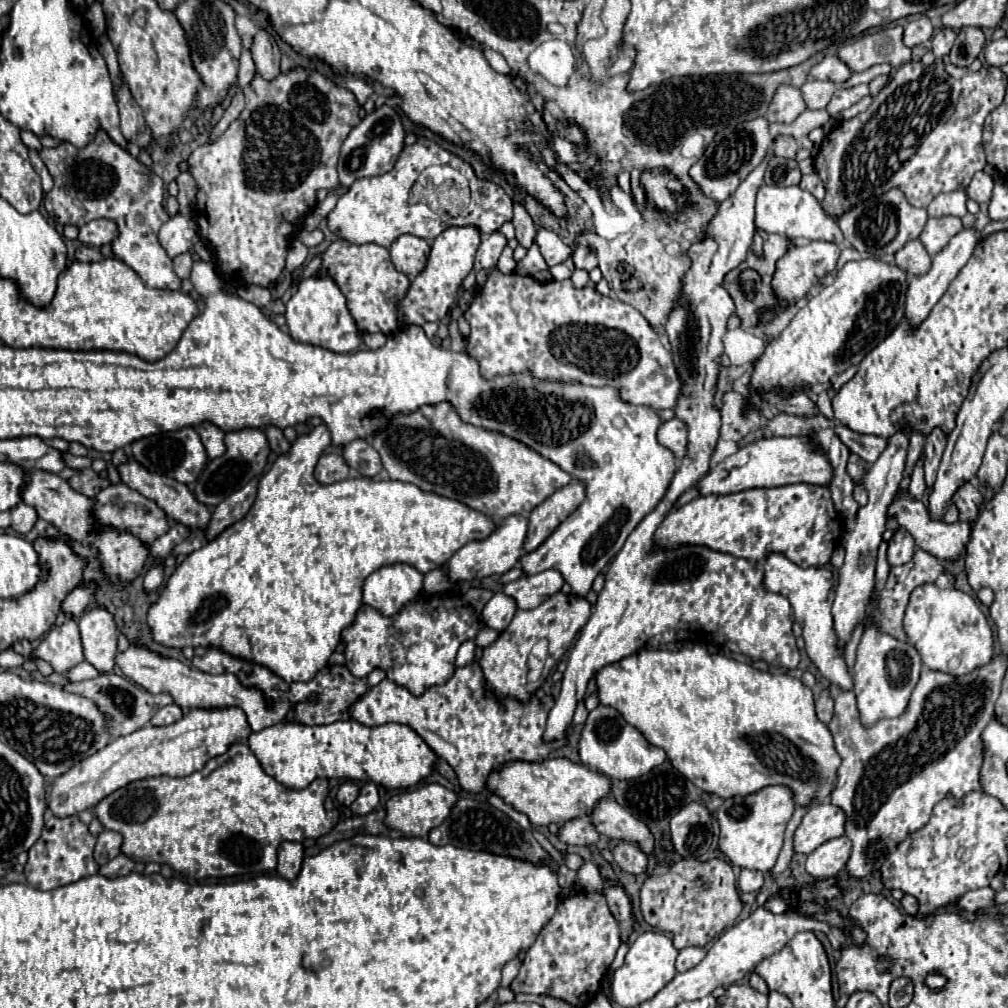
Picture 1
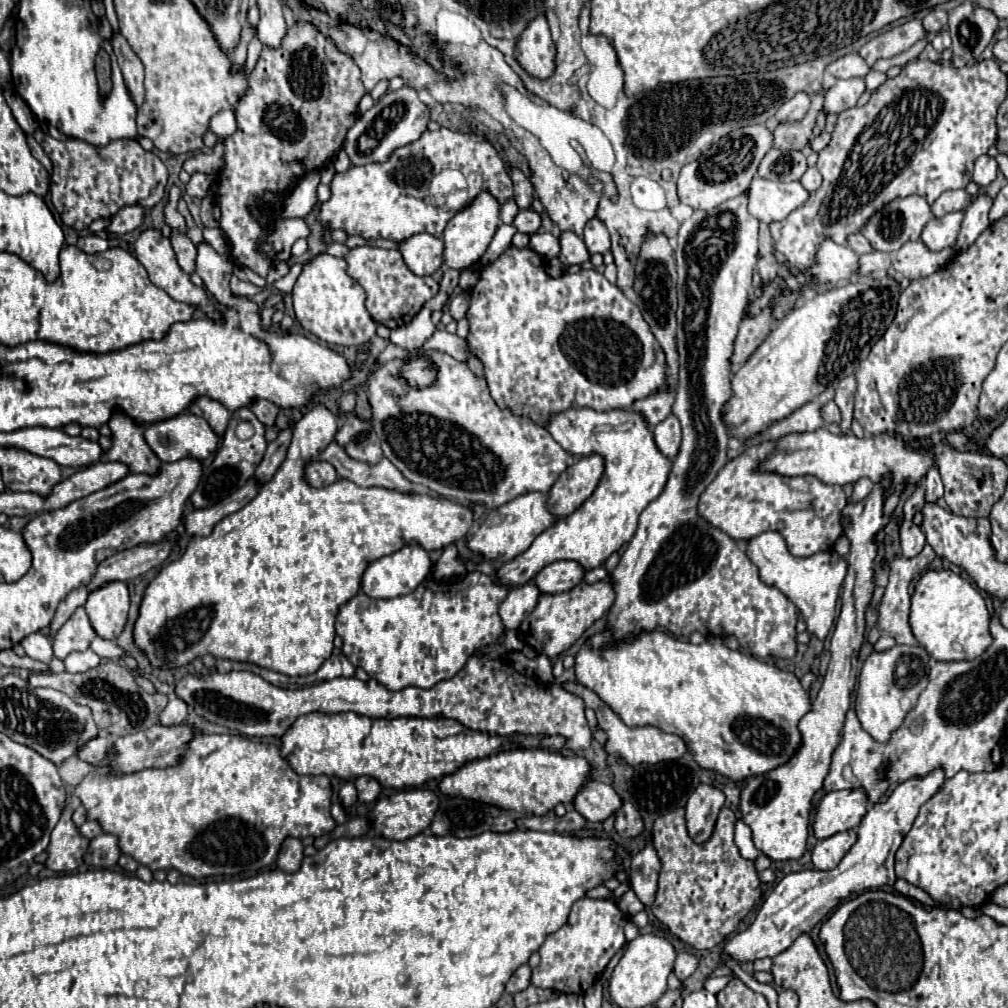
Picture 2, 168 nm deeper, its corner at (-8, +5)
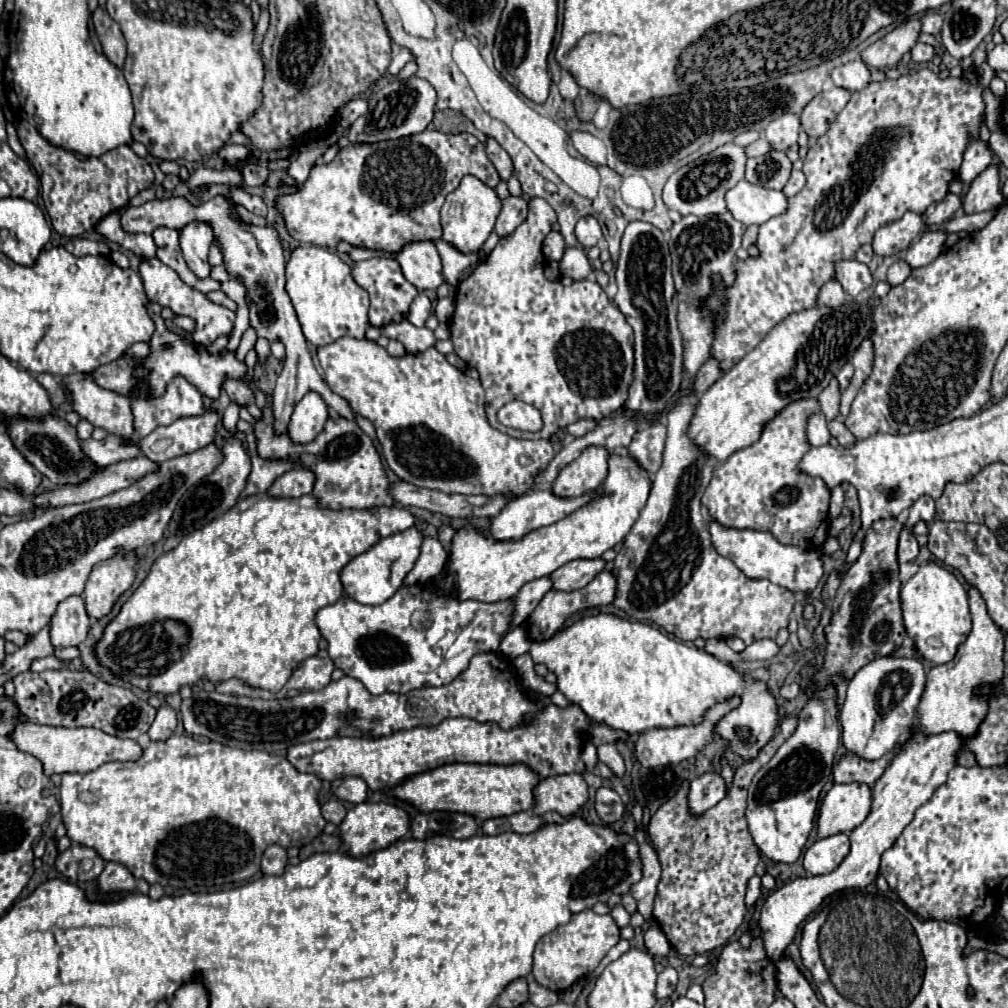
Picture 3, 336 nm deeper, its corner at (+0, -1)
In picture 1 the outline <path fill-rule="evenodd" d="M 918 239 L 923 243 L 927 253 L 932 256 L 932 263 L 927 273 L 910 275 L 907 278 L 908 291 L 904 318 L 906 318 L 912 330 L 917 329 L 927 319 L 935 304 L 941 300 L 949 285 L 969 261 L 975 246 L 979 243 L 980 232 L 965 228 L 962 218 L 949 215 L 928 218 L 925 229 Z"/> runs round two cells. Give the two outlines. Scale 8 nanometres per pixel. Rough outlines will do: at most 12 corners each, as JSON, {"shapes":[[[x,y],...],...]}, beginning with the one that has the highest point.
{"shapes":[[[928,218],[918,238],[935,256],[963,231],[962,218]],[[963,228],[907,278],[906,321],[927,319],[969,261],[980,232]]]}

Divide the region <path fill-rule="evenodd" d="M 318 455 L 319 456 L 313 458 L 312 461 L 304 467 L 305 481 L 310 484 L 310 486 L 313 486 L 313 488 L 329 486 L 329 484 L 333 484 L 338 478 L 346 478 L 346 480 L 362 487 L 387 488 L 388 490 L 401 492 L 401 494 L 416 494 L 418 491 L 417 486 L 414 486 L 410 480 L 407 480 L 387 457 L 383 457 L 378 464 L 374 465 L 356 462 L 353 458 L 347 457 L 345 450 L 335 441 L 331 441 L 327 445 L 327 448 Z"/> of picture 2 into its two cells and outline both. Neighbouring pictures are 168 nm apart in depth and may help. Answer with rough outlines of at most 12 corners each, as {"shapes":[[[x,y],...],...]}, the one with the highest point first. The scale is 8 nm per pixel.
{"shapes":[[[331,441],[312,461],[329,462],[339,478],[357,486],[416,494],[387,457],[356,462]],[[311,461],[304,467],[305,481],[322,488],[338,480],[329,462]]]}

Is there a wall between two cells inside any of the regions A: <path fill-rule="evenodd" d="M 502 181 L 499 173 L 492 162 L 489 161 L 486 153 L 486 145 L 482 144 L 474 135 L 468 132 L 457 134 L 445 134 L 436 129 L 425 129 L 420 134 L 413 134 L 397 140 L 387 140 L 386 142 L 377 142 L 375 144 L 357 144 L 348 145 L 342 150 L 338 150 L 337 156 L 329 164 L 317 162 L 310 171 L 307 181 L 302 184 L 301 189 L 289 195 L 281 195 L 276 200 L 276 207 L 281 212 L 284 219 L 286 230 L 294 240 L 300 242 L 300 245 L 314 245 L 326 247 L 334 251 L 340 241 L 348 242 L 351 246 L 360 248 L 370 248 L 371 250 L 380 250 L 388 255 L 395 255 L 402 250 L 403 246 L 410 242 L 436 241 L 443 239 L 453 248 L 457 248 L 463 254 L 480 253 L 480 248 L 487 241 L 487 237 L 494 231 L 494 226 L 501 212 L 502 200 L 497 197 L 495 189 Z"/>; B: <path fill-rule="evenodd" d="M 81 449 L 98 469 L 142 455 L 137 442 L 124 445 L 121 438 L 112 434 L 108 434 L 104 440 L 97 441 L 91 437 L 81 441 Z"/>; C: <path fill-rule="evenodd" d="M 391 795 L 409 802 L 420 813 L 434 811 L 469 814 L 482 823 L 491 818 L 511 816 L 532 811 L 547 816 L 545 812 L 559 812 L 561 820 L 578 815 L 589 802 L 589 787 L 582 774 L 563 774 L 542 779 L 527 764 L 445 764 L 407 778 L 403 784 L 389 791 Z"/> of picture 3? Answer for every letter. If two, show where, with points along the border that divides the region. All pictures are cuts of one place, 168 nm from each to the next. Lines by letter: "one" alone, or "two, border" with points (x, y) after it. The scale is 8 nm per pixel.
A: two, border (493, 188), (475, 175), (467, 174), (446, 197), (440, 207), (439, 223), (442, 238)
B: one
C: two, border (542, 779), (533, 790), (535, 803), (532, 811)

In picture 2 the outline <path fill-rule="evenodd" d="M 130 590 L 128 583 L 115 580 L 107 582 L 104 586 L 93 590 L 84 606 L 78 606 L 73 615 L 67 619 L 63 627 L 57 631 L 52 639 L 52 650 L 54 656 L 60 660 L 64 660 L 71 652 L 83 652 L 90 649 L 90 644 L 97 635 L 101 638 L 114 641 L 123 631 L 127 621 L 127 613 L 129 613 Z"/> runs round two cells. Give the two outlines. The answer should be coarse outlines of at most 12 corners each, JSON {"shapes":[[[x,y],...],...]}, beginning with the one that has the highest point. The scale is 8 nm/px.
{"shapes":[[[128,583],[93,590],[84,605],[93,629],[114,641],[129,613]],[[78,606],[53,637],[53,654],[64,660],[83,652],[97,633]]]}

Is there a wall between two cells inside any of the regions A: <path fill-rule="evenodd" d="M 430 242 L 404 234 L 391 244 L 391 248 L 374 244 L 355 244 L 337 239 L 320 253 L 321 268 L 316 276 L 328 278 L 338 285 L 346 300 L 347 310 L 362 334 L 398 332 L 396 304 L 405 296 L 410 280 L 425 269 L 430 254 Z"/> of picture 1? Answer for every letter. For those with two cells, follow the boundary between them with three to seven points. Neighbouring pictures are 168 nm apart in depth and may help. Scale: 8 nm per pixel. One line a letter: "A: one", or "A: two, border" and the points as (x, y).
A: two, border (388, 248), (390, 261), (410, 279)

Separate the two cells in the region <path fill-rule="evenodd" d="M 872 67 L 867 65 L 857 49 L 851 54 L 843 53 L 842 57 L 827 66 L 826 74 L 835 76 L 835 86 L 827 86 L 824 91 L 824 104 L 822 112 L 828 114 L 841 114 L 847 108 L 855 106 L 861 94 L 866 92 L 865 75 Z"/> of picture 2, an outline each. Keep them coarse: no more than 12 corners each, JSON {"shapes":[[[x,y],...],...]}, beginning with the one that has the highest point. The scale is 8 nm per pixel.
{"shapes":[[[857,49],[827,66],[833,79],[864,78],[872,67]],[[864,78],[838,79],[822,112],[841,114],[866,92]]]}

